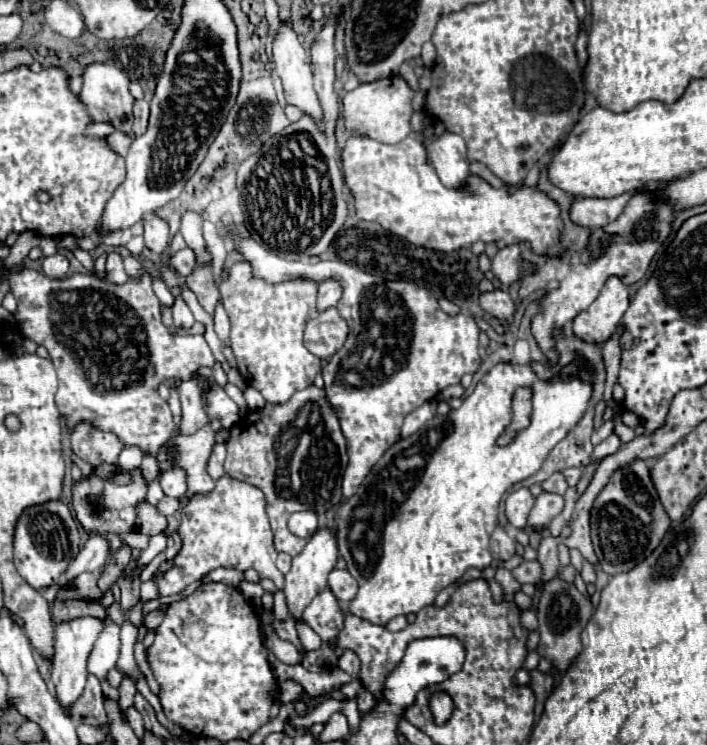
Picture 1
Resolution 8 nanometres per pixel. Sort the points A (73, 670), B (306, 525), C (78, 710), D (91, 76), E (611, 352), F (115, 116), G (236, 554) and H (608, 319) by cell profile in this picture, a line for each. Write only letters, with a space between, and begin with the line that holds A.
A
B
C
D F
E
G
H

